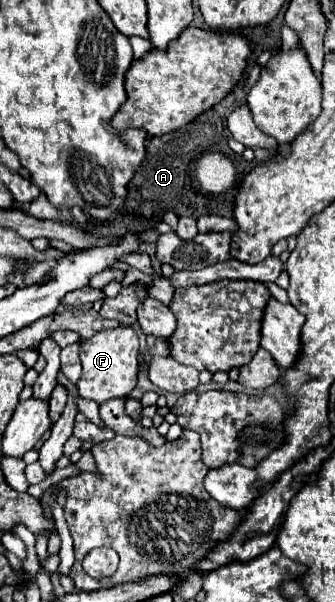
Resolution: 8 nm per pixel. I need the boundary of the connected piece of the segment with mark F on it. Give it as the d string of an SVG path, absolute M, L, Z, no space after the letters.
M116 327L98 331L92 339L80 341L80 361L82 375L78 381L78 391L84 399L104 403L114 397L126 397L134 387L138 377L138 337L132 327Z

